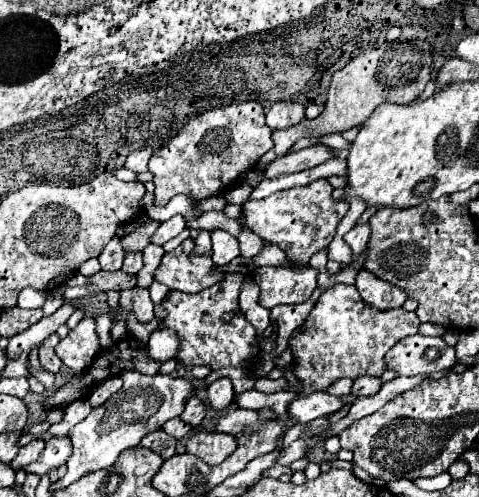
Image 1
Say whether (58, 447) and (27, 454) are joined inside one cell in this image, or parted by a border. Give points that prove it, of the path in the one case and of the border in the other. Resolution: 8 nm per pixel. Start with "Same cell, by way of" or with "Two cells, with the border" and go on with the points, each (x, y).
Two cells, with the border (24, 469), (25, 466), (33, 464), (34, 461), (37, 461), (39, 459), (41, 452), (45, 449), (46, 442)

